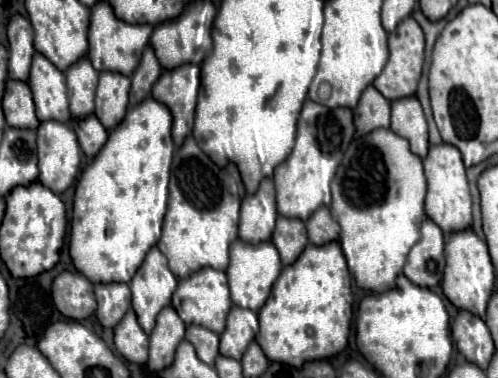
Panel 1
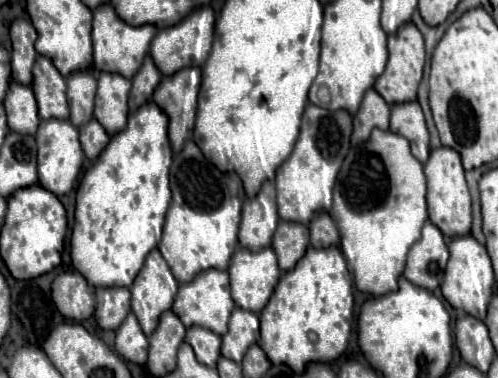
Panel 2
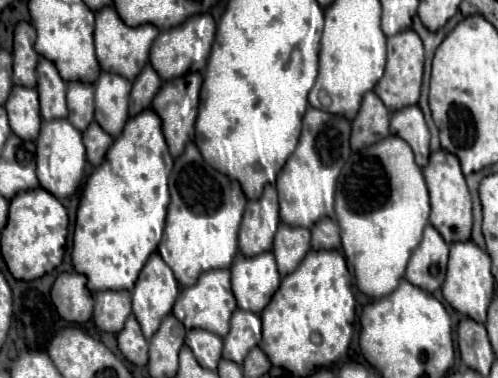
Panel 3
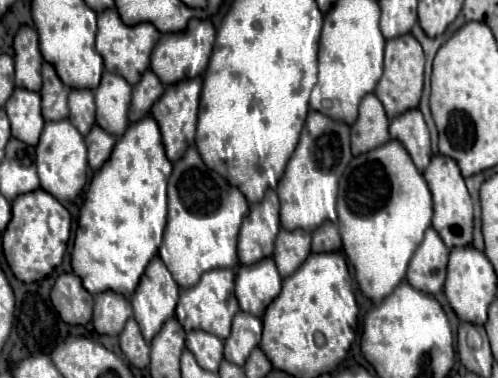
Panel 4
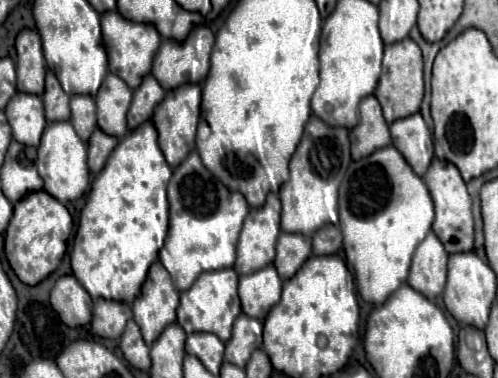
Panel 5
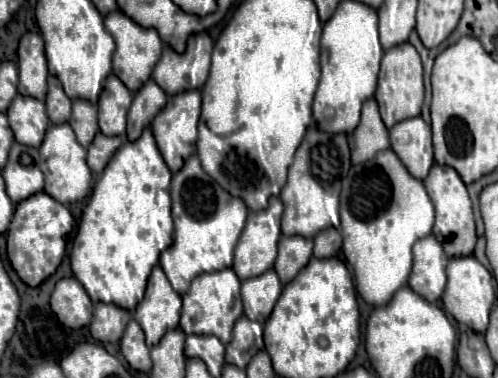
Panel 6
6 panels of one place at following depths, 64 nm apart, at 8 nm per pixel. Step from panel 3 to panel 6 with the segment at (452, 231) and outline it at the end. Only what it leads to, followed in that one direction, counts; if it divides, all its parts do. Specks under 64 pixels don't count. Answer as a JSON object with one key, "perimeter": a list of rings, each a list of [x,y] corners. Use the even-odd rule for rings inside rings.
{"perimeter":[[[432,166],[432,172],[424,180],[424,188],[434,204],[436,210],[436,222],[432,234],[436,240],[442,244],[444,252],[450,258],[462,258],[462,256],[472,256],[474,246],[476,246],[476,226],[474,226],[474,214],[472,214],[472,202],[468,198],[466,186],[460,180],[458,172],[448,166]]]}

